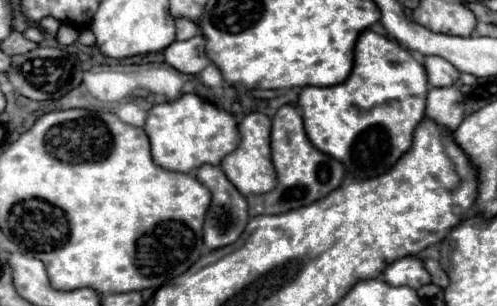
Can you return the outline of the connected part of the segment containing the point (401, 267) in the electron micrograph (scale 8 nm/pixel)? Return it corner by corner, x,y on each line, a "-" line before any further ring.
405,256
395,260
383,272
383,280
393,286
409,286
413,290
431,282
431,276
419,256

